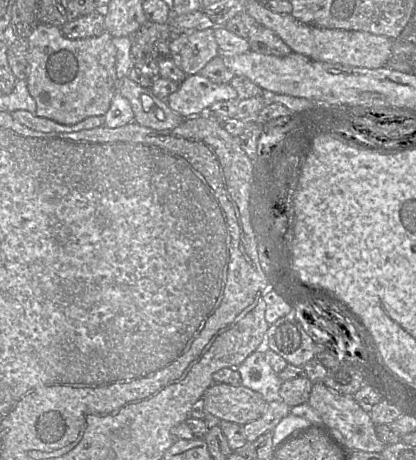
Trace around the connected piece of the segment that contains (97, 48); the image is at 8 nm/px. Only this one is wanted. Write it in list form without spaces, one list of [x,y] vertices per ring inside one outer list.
[[[38,23],[28,37],[29,75],[26,79],[28,91],[36,102],[34,114],[62,124],[76,124],[91,116],[104,116],[119,92],[117,50],[113,40],[113,35],[107,31],[95,37],[70,39],[60,27]]]

